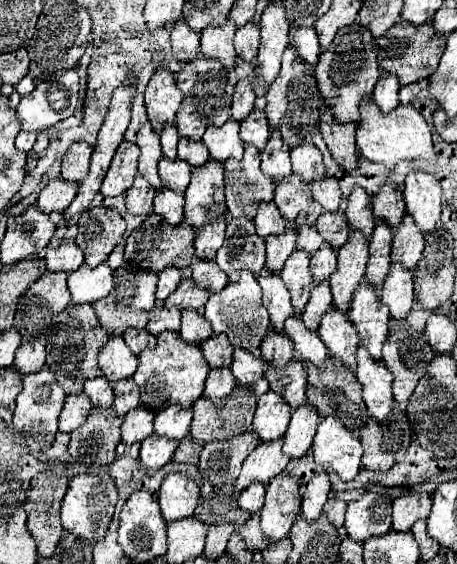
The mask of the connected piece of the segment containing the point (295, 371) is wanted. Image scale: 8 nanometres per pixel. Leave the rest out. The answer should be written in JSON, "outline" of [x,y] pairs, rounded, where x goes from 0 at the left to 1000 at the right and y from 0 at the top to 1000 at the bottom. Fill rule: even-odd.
{"outline":[[[639,642],[630,652],[586,652],[578,667],[586,670],[591,688],[630,709],[626,716],[639,727],[670,713],[670,656],[656,652],[656,645]]]}

